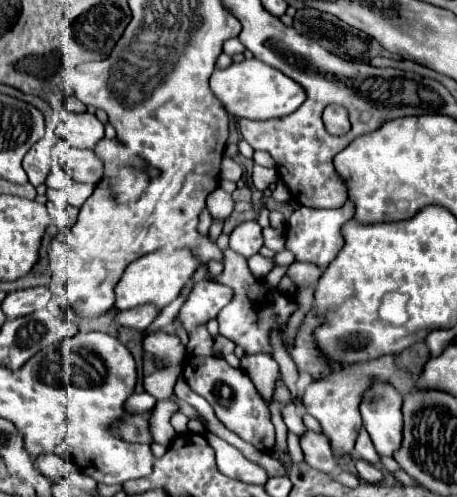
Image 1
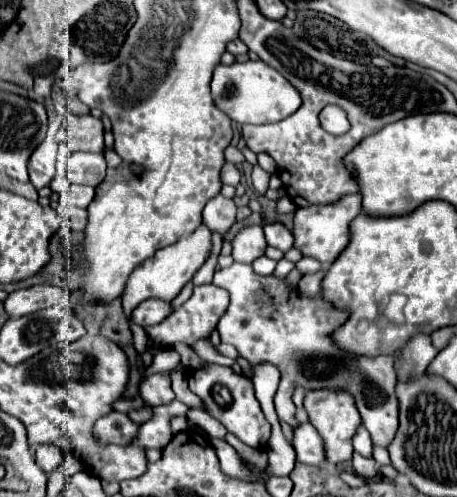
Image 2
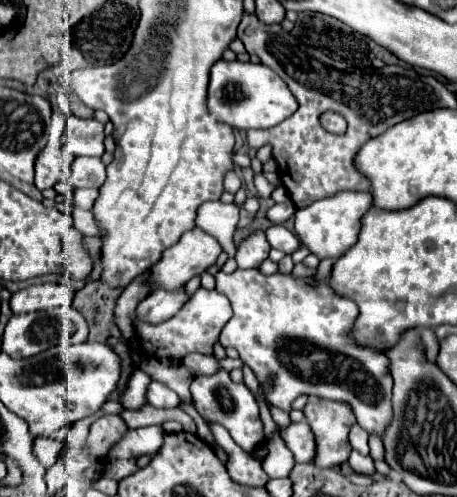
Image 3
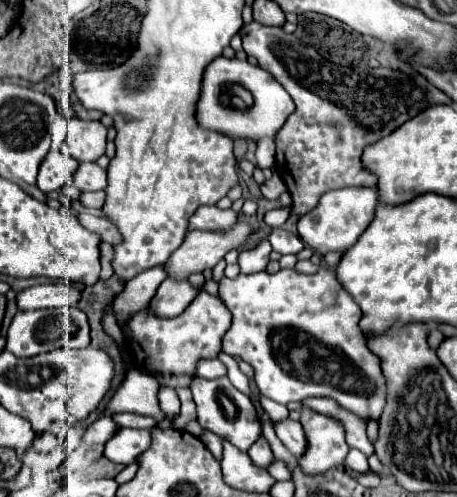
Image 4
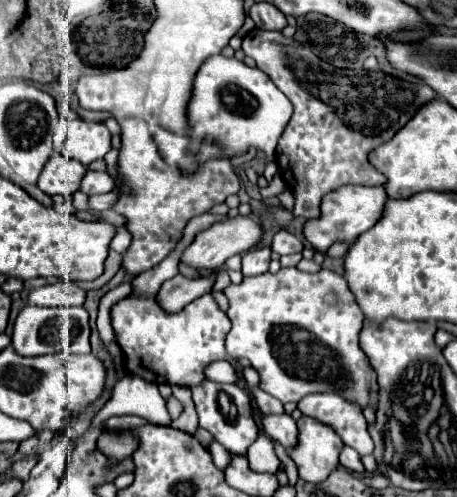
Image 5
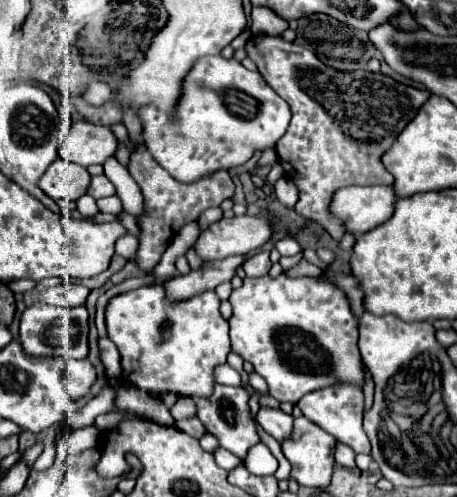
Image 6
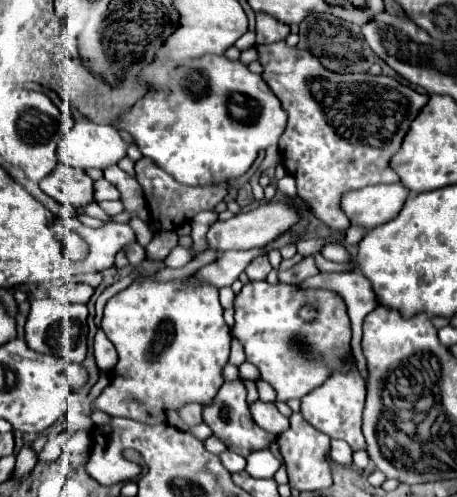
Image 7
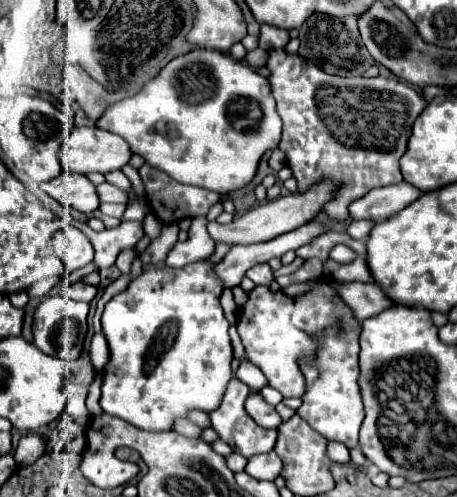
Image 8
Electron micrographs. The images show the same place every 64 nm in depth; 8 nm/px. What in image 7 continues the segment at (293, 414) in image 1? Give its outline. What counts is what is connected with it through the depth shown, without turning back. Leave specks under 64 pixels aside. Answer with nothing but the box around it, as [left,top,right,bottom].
[232,280,352,402]

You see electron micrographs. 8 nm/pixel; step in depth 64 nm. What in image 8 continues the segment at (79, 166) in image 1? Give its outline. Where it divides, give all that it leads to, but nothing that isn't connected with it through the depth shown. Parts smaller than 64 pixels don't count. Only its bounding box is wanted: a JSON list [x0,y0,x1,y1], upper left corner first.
[96,182,128,204]

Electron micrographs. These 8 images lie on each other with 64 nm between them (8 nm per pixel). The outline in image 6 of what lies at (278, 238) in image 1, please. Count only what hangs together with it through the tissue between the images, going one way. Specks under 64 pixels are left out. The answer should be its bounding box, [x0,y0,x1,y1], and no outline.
[274,236,302,256]

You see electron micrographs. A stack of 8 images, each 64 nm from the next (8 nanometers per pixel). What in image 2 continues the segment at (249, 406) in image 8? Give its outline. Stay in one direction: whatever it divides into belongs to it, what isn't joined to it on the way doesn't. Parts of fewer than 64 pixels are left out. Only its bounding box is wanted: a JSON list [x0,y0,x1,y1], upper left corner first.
[294,424,326,466]

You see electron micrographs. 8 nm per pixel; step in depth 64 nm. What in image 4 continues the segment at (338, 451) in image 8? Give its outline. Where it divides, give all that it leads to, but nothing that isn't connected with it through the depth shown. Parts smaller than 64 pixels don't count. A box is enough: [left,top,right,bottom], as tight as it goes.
[346,450,370,472]

